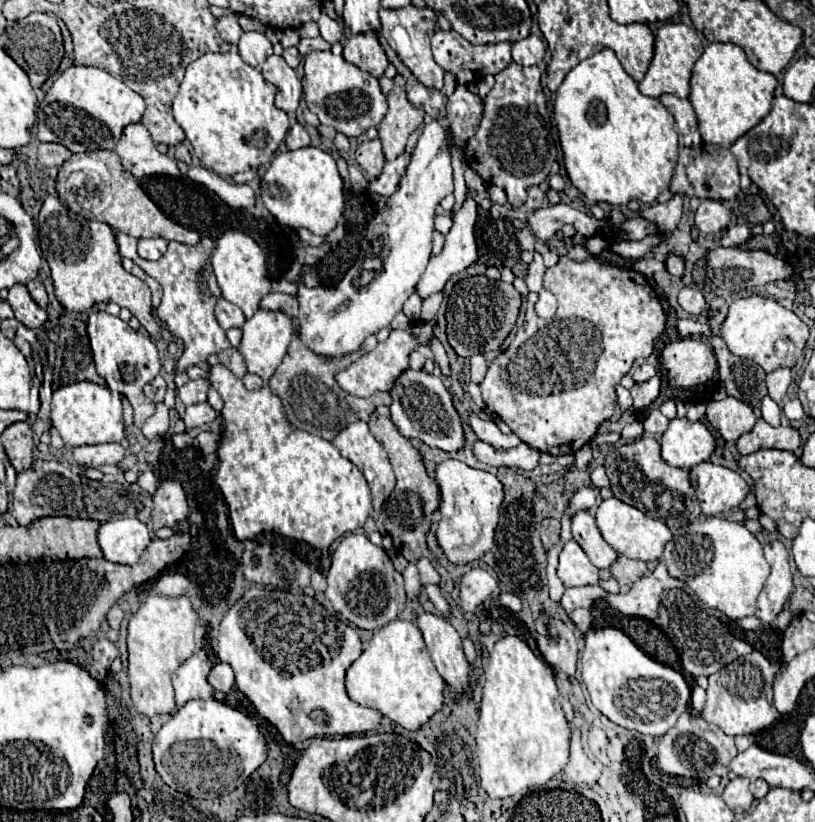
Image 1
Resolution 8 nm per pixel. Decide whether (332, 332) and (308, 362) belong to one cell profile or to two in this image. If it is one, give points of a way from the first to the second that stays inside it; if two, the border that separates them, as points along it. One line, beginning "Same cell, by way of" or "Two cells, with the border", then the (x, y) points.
Two cells, with the border (298, 332), (299, 338), (309, 350), (327, 358), (344, 358), (349, 354), (358, 352), (364, 346), (365, 340), (369, 336), (376, 335)

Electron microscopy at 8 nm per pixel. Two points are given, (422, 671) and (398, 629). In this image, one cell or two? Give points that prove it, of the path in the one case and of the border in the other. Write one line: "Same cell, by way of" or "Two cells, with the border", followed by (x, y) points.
Same cell, by way of (413, 660)

